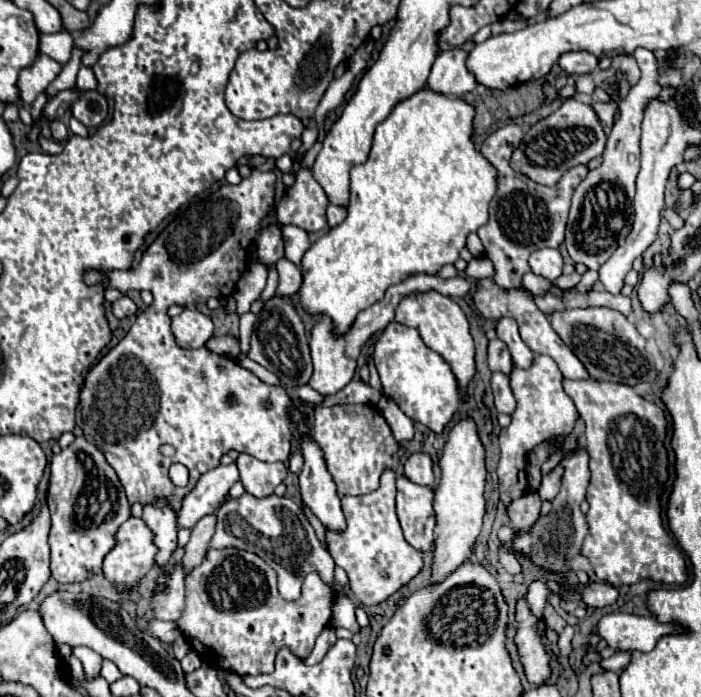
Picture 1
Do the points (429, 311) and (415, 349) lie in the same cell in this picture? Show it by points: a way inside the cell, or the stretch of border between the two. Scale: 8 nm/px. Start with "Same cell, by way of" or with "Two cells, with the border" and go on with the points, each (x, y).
Two cells, with the border (394, 321), (403, 324), (403, 326), (409, 326), (409, 328), (416, 328), (425, 346), (434, 350), (447, 362), (457, 379), (459, 392), (463, 400)

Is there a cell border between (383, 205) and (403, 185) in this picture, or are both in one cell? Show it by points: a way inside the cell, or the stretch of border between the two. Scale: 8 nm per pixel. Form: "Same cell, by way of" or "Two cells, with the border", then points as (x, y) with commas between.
Same cell, by way of (389, 190)

